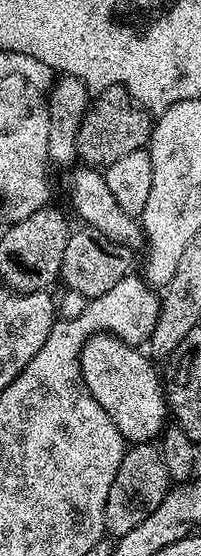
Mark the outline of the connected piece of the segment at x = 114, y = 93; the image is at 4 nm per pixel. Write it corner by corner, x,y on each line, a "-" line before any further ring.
116,84
92,101
90,110
81,123
77,153
86,165
98,170
107,169
111,162
123,158
123,154
131,154
131,150
145,148
153,132
153,125
150,113
138,104
129,89

